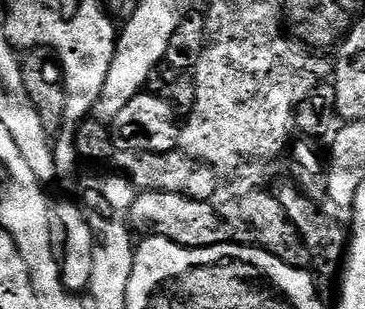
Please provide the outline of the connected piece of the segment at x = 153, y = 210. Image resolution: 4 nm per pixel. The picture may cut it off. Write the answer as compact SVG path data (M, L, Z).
M142 191L135 197L135 205L131 205L127 212L127 223L141 237L163 237L180 247L213 247L227 239L222 216L213 205L212 202L183 197L179 193Z

